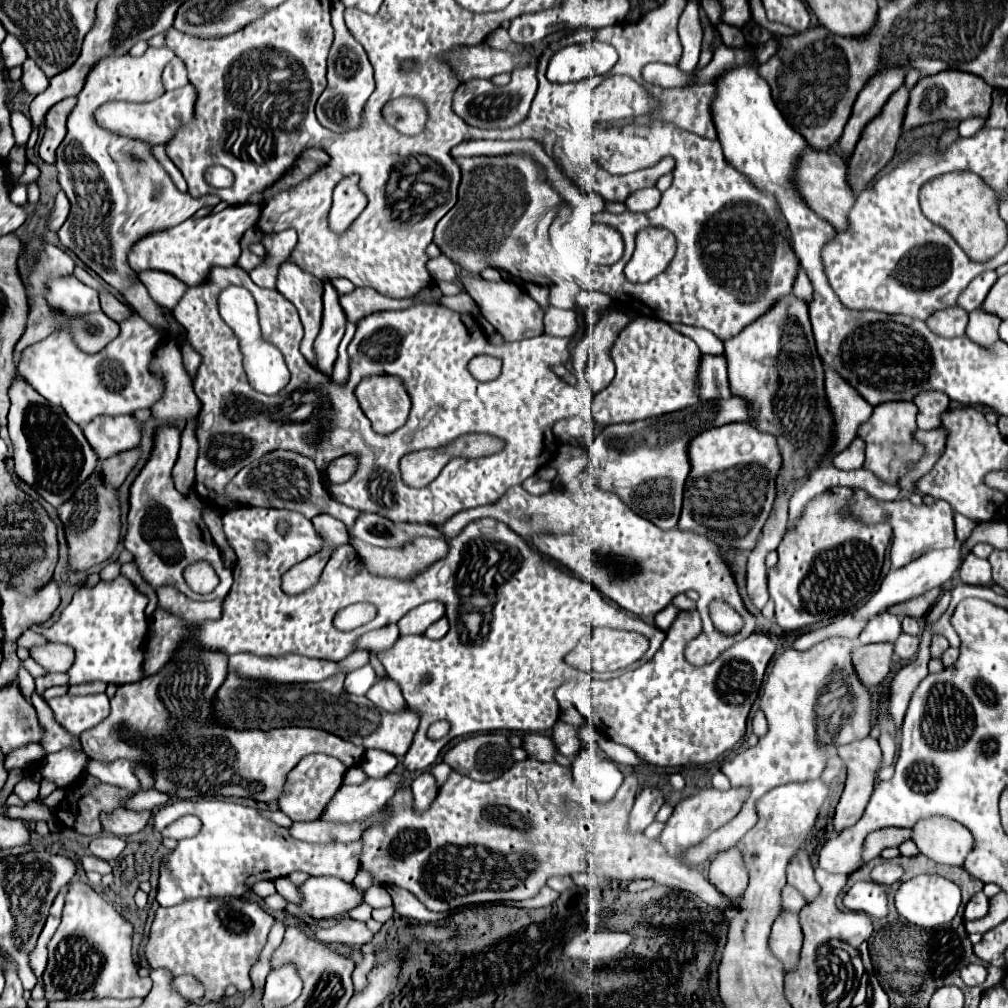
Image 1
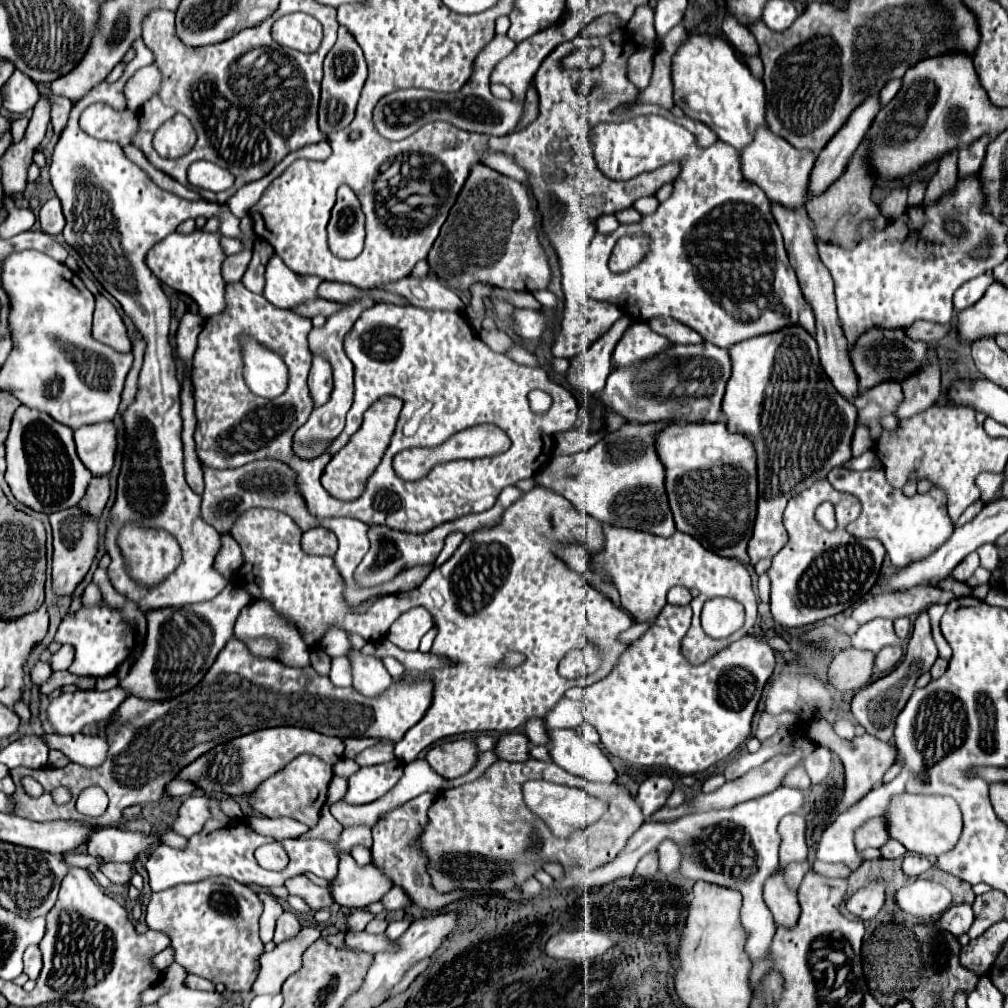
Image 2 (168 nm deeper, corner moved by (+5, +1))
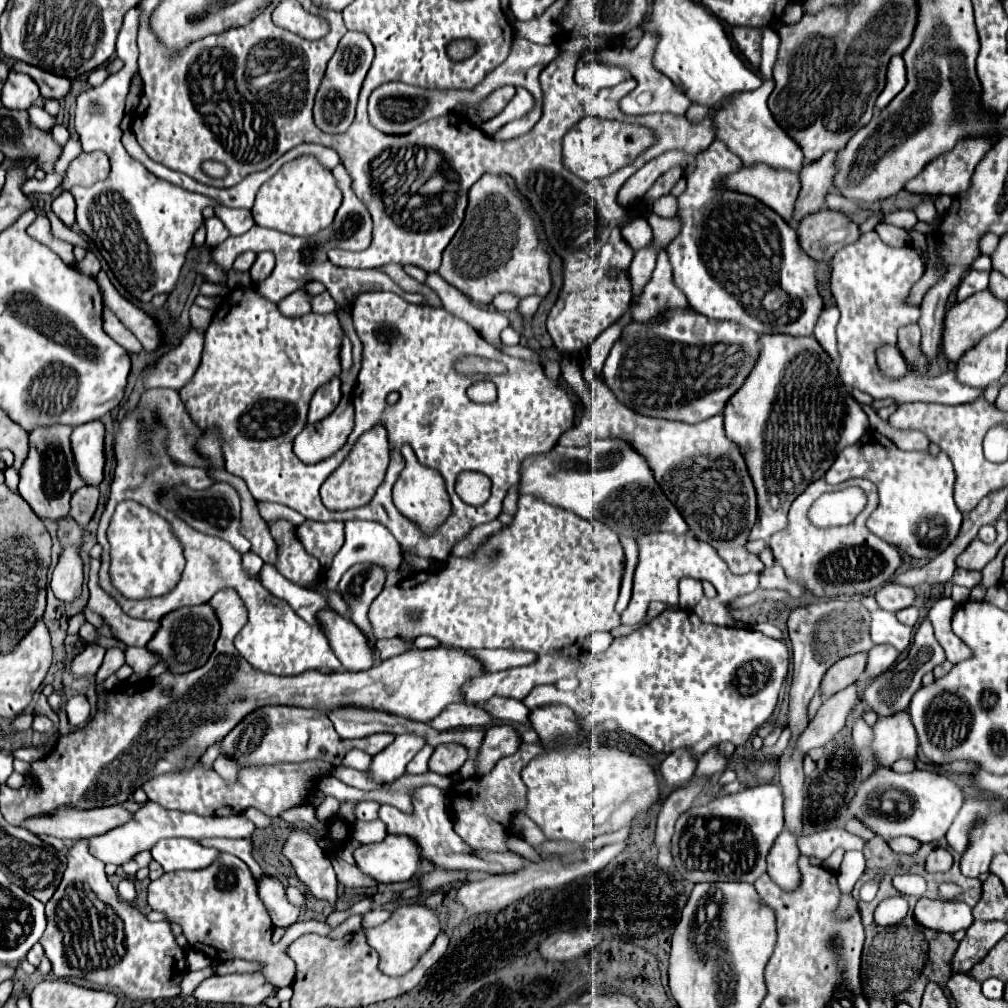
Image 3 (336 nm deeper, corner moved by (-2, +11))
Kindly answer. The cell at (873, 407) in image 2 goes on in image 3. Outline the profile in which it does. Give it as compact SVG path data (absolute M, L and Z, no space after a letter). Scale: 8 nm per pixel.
M883 346L877 352L877 366L879 366L879 372L889 378L901 378L909 374L909 364L903 358L901 350L895 346Z

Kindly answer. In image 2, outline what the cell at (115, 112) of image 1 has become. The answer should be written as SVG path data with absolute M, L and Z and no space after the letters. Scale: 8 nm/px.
M92 104L80 114L80 128L92 138L114 140L126 146L138 130L138 114L130 110L116 112L108 104Z

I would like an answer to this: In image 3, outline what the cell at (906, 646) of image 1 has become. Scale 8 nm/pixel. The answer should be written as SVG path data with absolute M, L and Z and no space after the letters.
M889 644L873 646L869 650L869 662L867 662L867 668L865 668L867 678L877 678L885 670L889 670L893 666L893 662L897 660L897 656L899 656L899 650L891 648Z

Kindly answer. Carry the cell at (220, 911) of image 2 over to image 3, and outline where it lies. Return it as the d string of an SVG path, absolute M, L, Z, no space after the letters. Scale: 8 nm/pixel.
M223 854L223 856L219 856L219 860L215 864L211 864L211 868L163 874L161 878L157 878L149 884L149 906L157 912L163 912L169 922L179 924L183 928L183 934L185 934L189 946L193 950L203 952L207 958L219 960L219 954L223 952L223 960L243 958L243 960L259 962L263 966L259 972L265 976L265 980L269 984L275 984L275 988L283 988L283 986L291 984L291 980L295 976L295 964L287 964L287 962L291 962L285 952L287 940L281 940L279 944L275 944L271 940L273 924L267 914L267 908L263 908L263 902L259 900L257 882L251 876L247 864L241 862L239 858L235 858L231 854Z

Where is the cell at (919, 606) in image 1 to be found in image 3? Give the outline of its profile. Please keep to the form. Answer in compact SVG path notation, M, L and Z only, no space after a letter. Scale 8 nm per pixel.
M887 582L885 586L881 586L875 592L875 600L877 600L879 608L883 608L887 612L899 612L907 606L913 606L915 598L917 598L917 594L913 588L901 586L895 582Z

